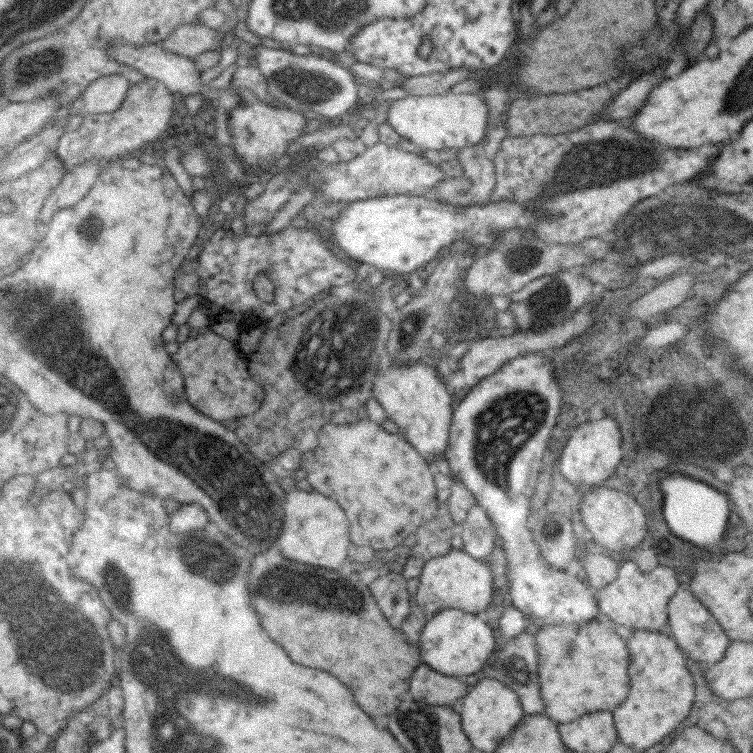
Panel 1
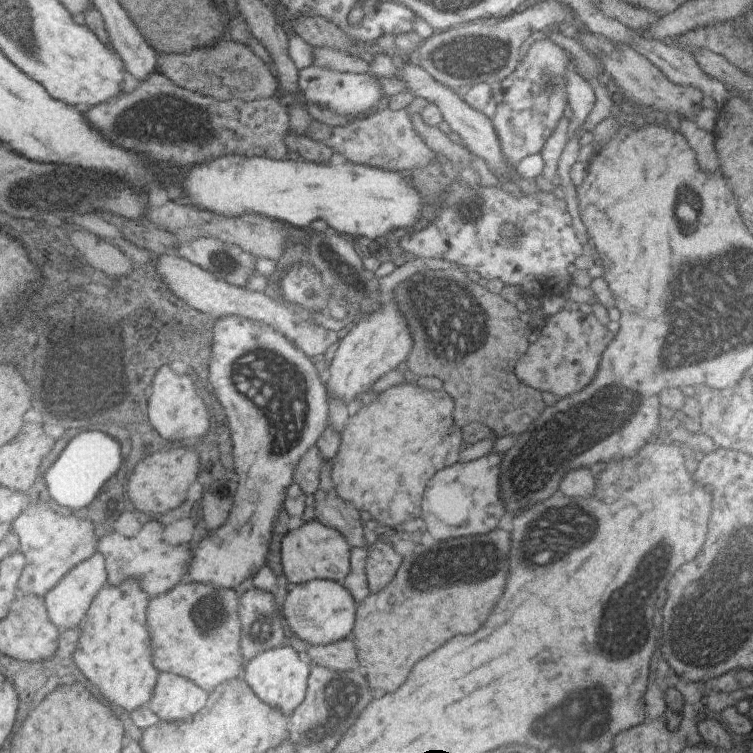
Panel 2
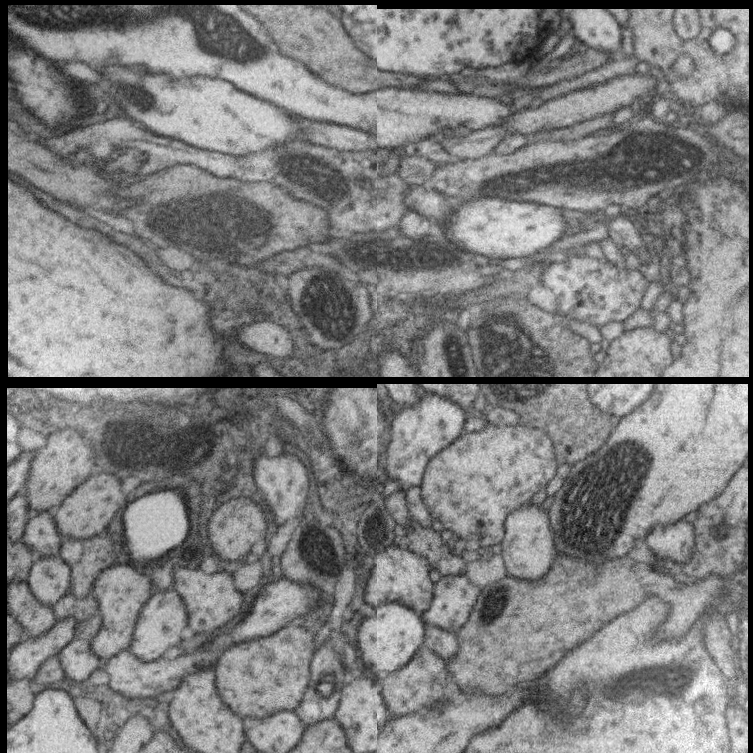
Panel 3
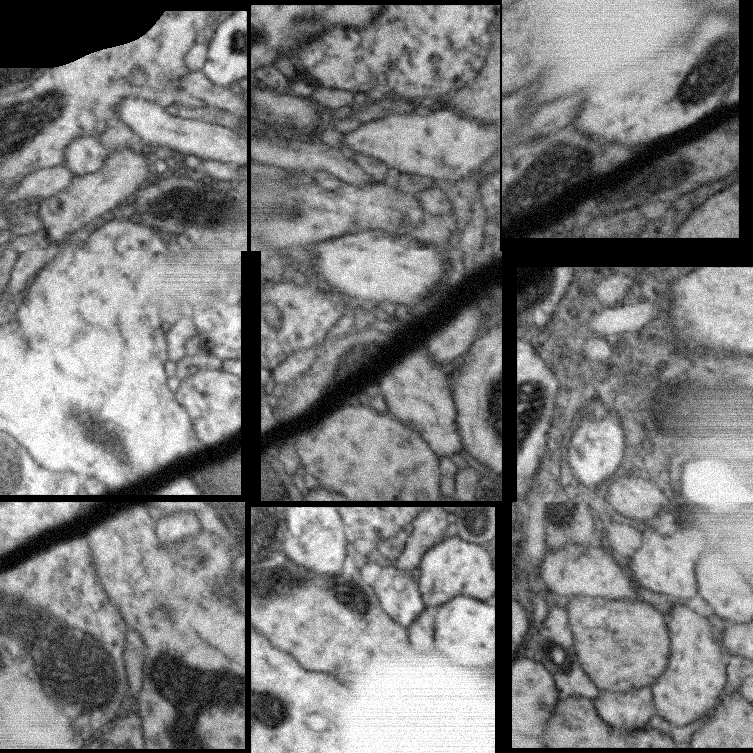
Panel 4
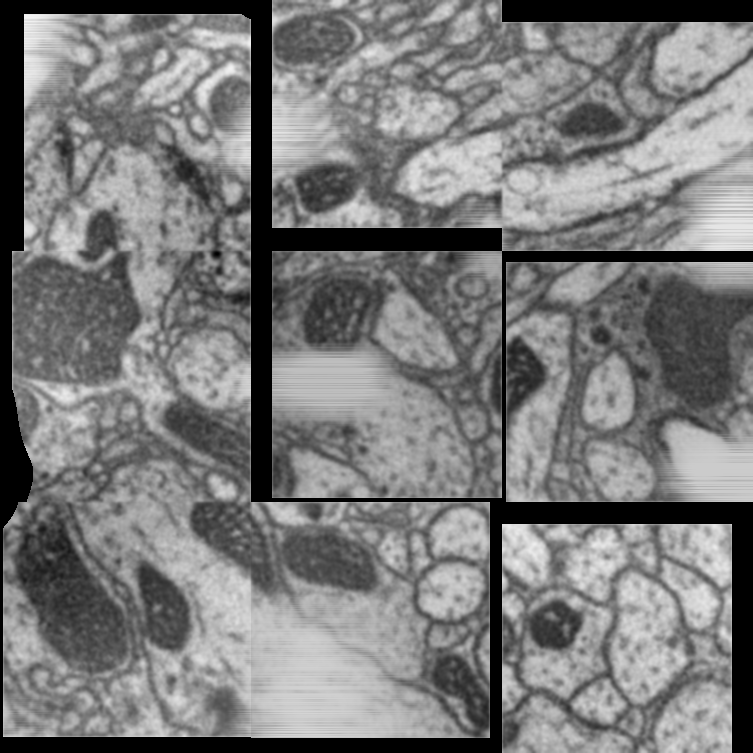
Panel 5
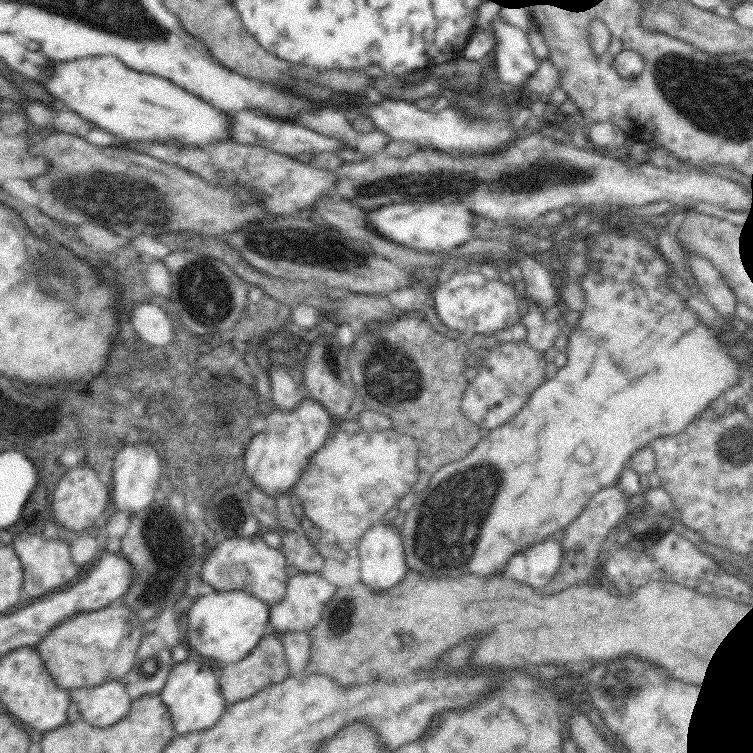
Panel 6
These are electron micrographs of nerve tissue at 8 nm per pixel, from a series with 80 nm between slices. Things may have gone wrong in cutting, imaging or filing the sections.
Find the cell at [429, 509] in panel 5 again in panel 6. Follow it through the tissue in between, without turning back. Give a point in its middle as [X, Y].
[294, 546]

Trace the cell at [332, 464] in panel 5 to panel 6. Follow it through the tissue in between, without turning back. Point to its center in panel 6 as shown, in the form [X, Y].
[381, 564]

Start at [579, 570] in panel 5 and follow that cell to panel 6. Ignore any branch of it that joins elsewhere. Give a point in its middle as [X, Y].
[47, 564]

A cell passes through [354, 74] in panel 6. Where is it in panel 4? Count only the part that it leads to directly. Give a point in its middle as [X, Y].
[514, 44]

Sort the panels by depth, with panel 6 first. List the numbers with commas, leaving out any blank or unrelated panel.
6, 3, 4, 1, 2, 5

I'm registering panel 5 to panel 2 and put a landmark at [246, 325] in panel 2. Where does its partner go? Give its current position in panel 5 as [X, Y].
[528, 328]

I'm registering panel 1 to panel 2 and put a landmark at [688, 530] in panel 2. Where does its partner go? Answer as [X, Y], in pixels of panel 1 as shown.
[85, 553]

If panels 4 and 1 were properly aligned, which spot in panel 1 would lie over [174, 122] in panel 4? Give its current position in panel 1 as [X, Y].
[200, 76]

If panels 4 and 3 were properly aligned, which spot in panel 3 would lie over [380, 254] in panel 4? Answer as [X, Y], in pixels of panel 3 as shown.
[481, 219]

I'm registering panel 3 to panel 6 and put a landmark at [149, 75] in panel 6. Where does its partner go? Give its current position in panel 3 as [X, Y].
[258, 98]

